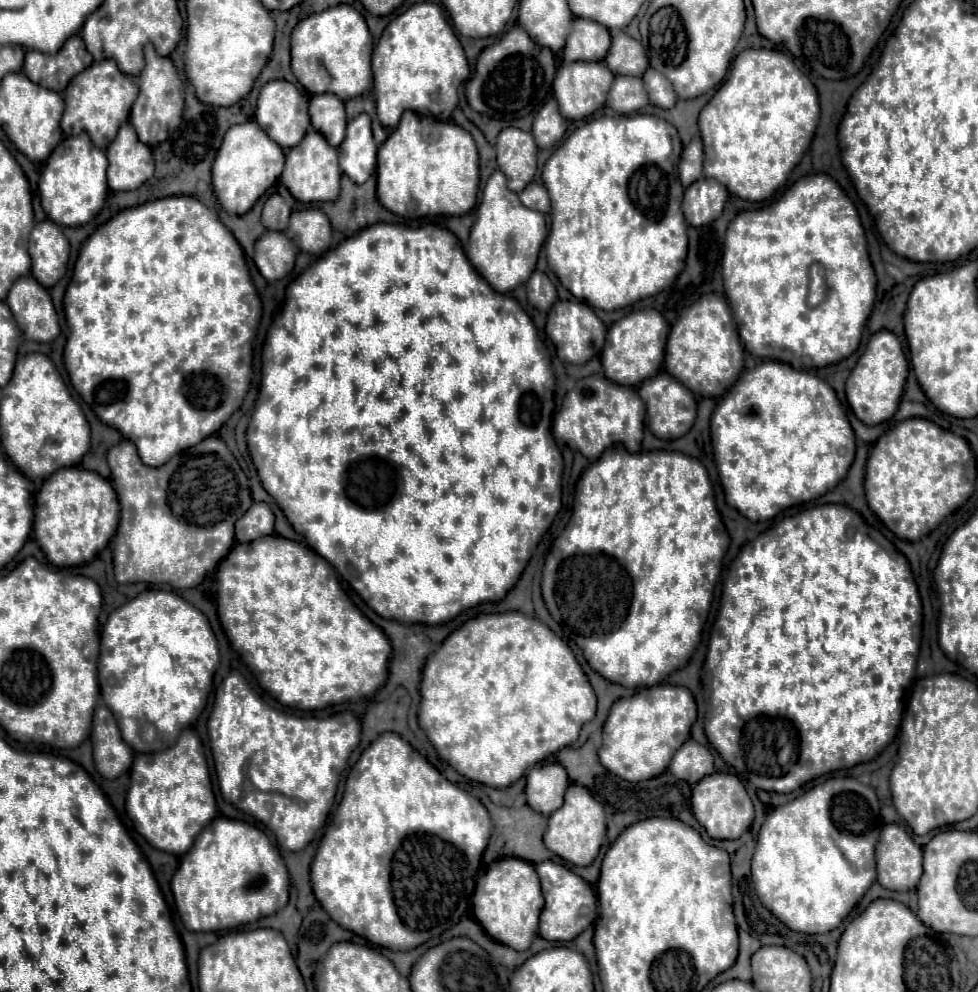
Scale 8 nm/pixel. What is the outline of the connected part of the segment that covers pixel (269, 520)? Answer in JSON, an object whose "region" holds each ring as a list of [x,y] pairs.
{"region":[[[253,503],[251,509],[235,523],[235,537],[239,543],[255,541],[259,537],[273,535],[275,515],[267,503]]]}

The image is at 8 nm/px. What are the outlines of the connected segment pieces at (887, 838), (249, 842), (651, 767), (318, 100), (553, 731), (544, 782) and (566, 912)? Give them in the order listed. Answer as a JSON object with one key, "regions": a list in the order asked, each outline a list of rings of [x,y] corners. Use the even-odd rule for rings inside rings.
{"regions":[[[[885,825],[875,847],[877,883],[891,891],[911,891],[923,875],[923,853],[901,825]]],[[[225,817],[213,819],[203,833],[199,833],[191,851],[183,855],[183,861],[171,881],[177,911],[189,931],[221,931],[273,915],[285,901],[285,895],[279,889],[287,889],[287,885],[289,877],[285,863],[271,839],[255,825]]],[[[655,685],[653,693],[637,693],[613,703],[603,727],[599,761],[605,769],[627,781],[645,781],[661,775],[675,749],[689,739],[689,729],[697,717],[691,691],[681,685]]],[[[333,93],[313,95],[309,103],[309,115],[311,115],[311,125],[327,139],[327,143],[339,147],[347,127],[343,101]]],[[[509,611],[509,613],[497,613],[497,615],[479,615],[471,621],[467,621],[463,627],[459,627],[457,631],[453,631],[445,641],[443,645],[439,647],[437,653],[433,653],[427,663],[425,663],[425,669],[423,669],[423,679],[421,679],[421,705],[419,705],[419,725],[421,729],[427,733],[431,745],[437,749],[439,757],[445,759],[457,773],[461,773],[463,777],[471,779],[471,781],[479,781],[479,783],[485,783],[485,785],[491,785],[491,787],[497,787],[497,789],[503,789],[503,787],[509,787],[513,785],[515,781],[519,781],[525,771],[543,761],[545,757],[561,751],[563,747],[569,747],[577,741],[579,737],[579,731],[583,727],[583,723],[591,721],[595,717],[595,707],[597,707],[597,699],[595,699],[595,693],[581,669],[581,665],[577,663],[573,651],[569,649],[569,645],[557,637],[545,623],[541,623],[539,619],[535,617],[527,617],[523,613],[517,613],[517,611]]],[[[547,763],[537,765],[527,775],[527,803],[537,813],[549,817],[555,809],[563,805],[563,795],[569,787],[569,777],[563,765]]],[[[543,861],[535,865],[535,871],[541,879],[541,889],[545,897],[545,909],[541,913],[539,935],[547,941],[575,939],[583,929],[587,929],[597,919],[597,899],[591,885],[583,877],[575,875],[571,869],[553,861]]]]}

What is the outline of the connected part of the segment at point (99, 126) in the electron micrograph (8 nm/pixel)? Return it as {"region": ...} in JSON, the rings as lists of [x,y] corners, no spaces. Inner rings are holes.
{"region":[[[103,59],[81,71],[77,77],[71,79],[65,91],[65,113],[61,119],[61,129],[65,135],[79,135],[85,131],[93,145],[99,149],[107,149],[107,145],[115,139],[119,125],[127,123],[131,105],[137,97],[137,85],[131,77],[119,71],[113,59]]]}

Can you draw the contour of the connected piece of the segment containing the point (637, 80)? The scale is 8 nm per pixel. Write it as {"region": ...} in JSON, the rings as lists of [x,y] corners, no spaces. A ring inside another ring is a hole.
{"region":[[[615,77],[607,97],[607,105],[613,111],[621,115],[629,115],[639,111],[647,103],[649,99],[647,99],[647,91],[643,87],[641,77]]]}

